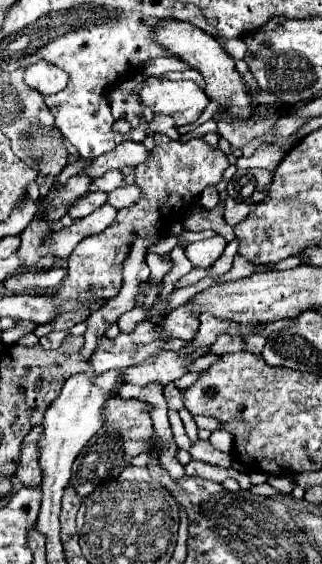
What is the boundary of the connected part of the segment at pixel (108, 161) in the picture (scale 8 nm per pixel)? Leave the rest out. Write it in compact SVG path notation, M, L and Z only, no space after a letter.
M124 140L122 144L118 144L112 152L106 152L104 156L98 156L90 162L90 166L84 170L86 176L102 176L110 170L122 170L124 166L128 168L136 168L138 164L142 164L144 160L148 160L148 150L144 148L144 144L132 142L132 140Z

